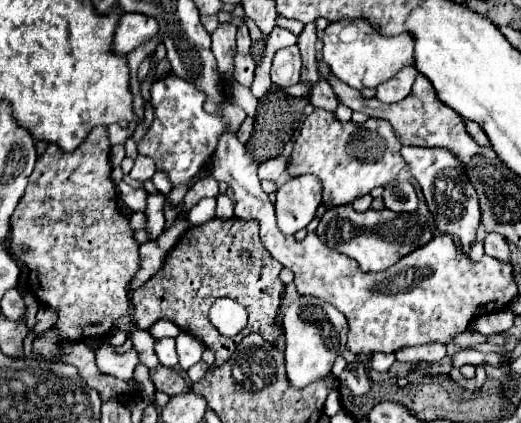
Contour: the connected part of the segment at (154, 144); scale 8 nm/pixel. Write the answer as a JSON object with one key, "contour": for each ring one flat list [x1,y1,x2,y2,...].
{"contour":[[169,72,167,76,159,78,151,86,151,104,155,110,155,118,147,134,137,142,137,150,143,156,155,160,157,170,169,176,171,186,189,186,197,174,209,168,211,156,217,148,217,142,223,132,237,132,243,120,247,118,245,110,229,100,223,102,217,114,205,114,205,94,191,82,175,76]]}

